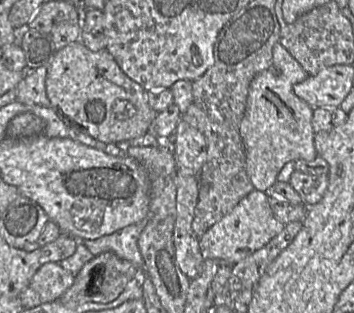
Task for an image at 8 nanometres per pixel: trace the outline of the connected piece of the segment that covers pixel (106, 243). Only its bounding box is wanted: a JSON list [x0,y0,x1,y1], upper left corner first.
[79,211,153,269]

